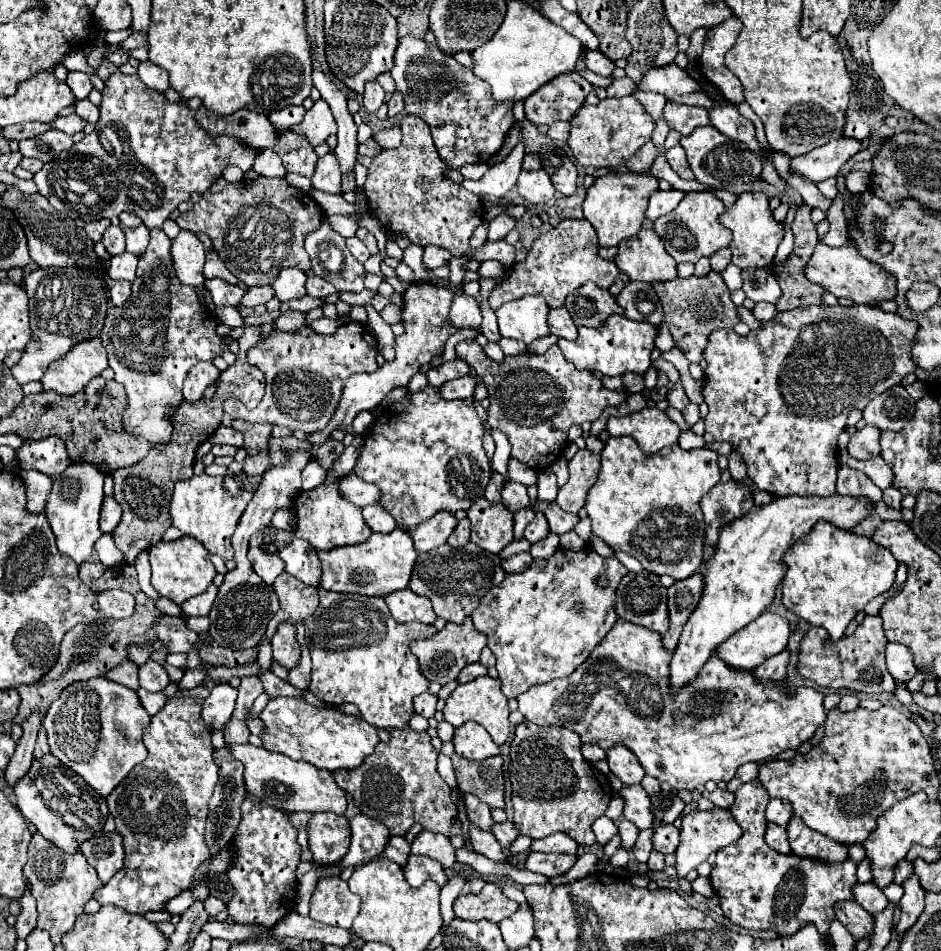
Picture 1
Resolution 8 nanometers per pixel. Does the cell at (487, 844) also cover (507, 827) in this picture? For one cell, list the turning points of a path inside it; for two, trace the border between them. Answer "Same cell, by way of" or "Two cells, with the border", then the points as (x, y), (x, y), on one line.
Two cells, with the border (491, 831), (500, 843), (500, 846), (502, 846), (504, 854), (509, 856)

